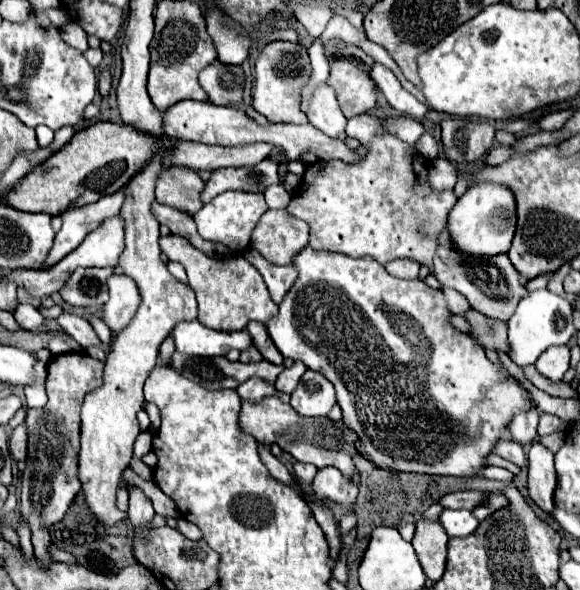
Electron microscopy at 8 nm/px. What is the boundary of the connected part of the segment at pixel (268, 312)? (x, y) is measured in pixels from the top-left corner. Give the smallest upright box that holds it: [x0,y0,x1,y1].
[160,234,278,330]

